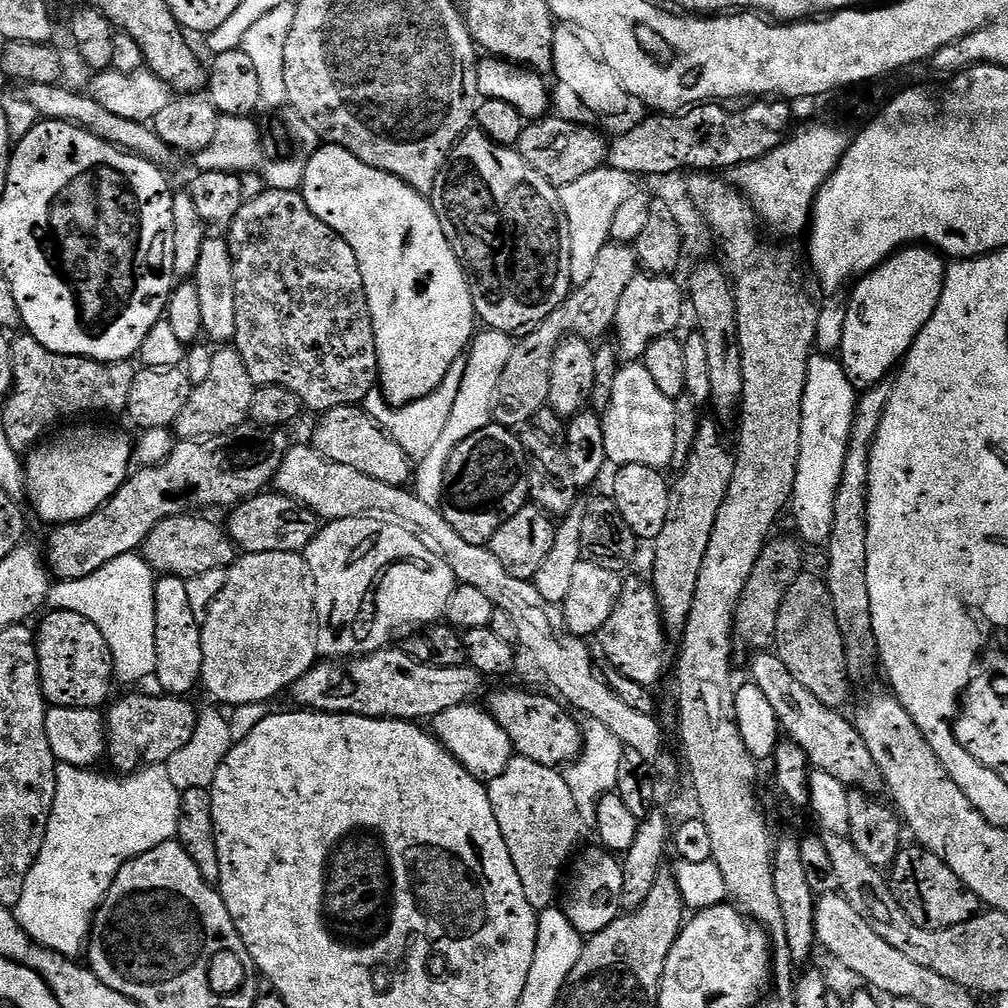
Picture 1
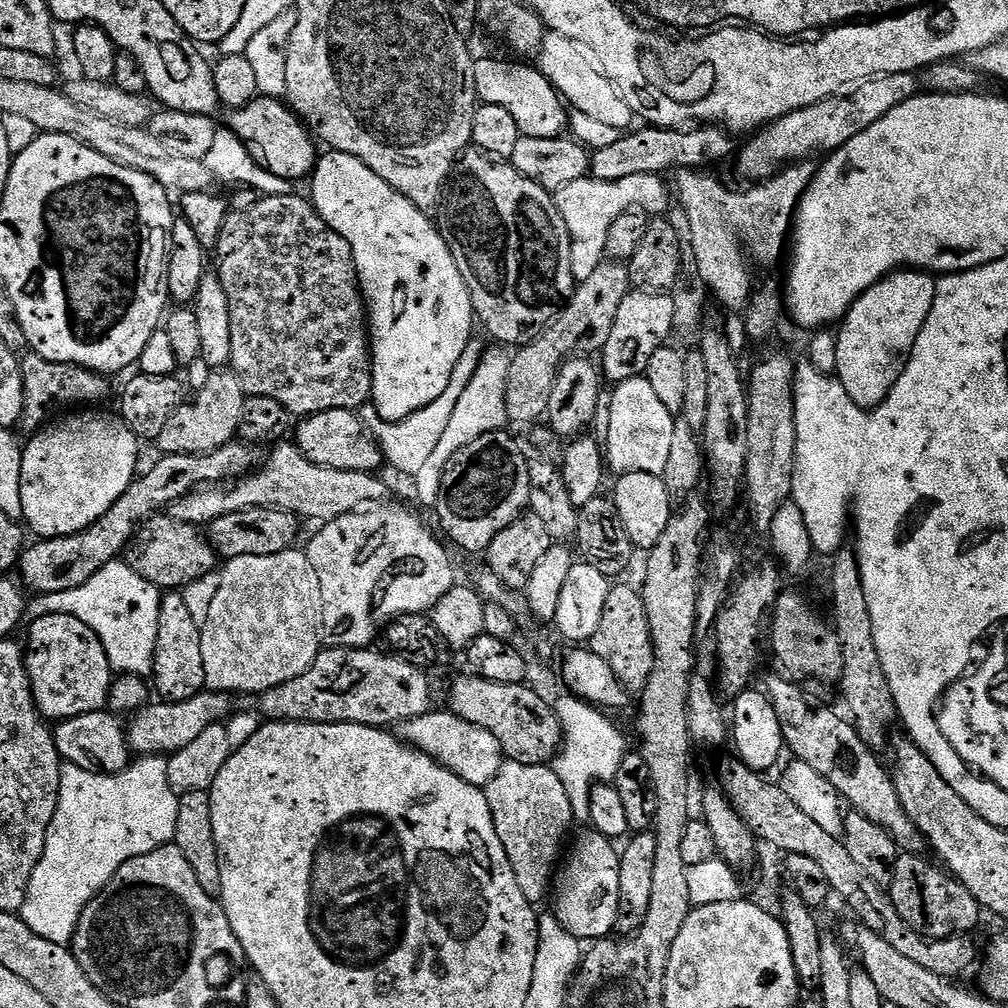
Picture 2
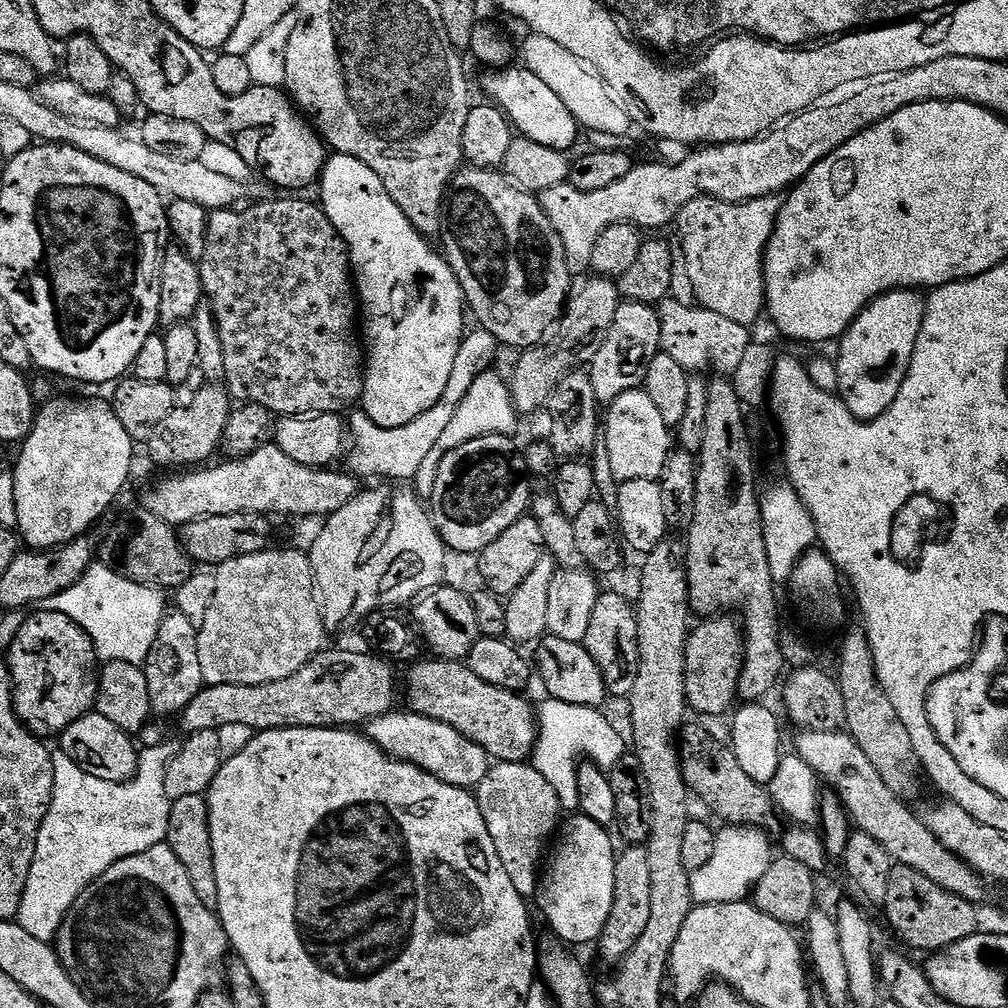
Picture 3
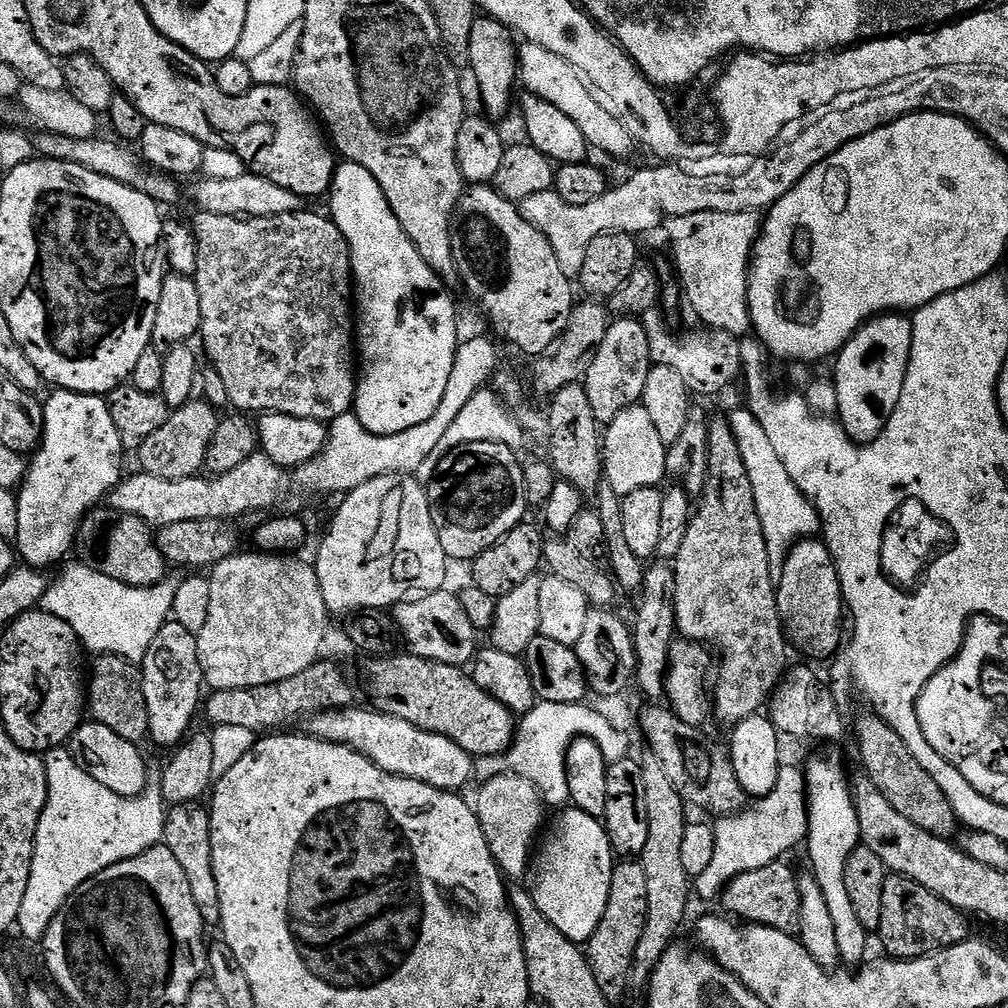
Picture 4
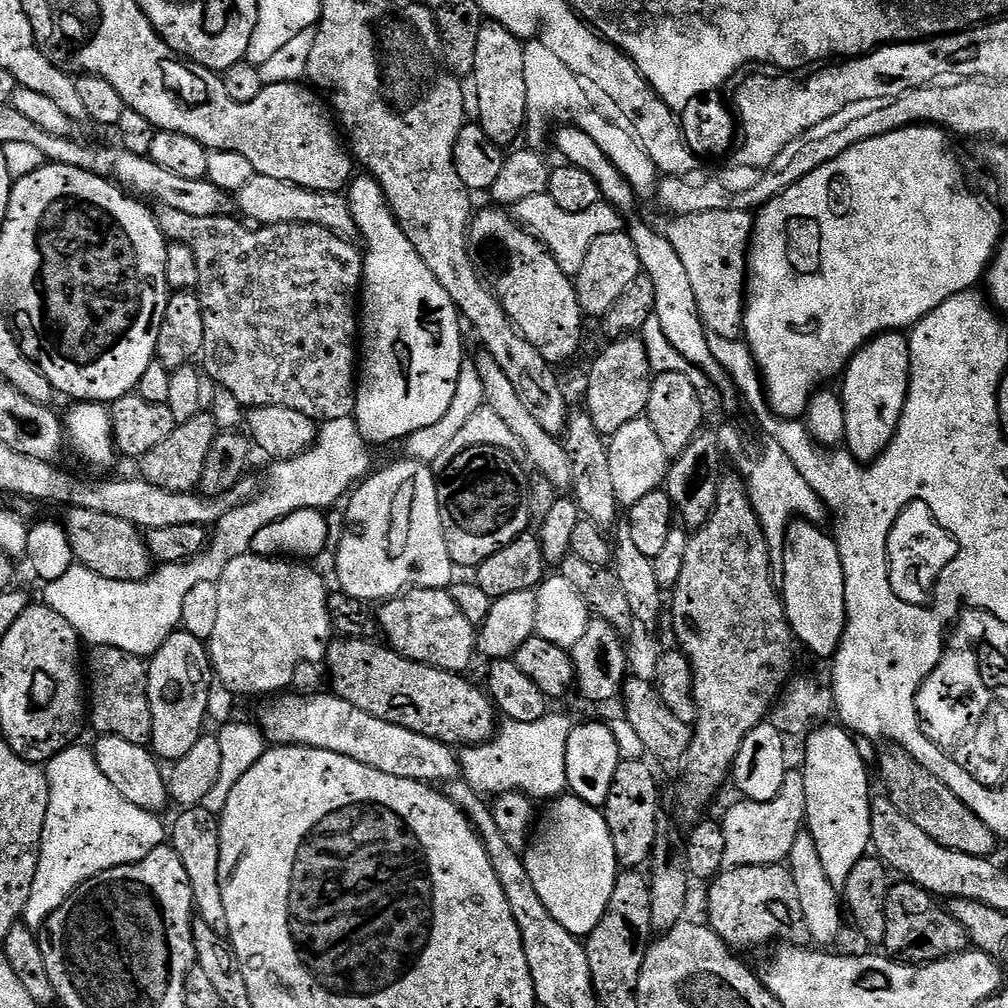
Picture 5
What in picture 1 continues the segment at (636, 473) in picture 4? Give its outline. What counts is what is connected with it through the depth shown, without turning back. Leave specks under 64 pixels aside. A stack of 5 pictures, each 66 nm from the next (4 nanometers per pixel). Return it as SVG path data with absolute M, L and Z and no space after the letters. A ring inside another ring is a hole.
M625 363L614 378L609 408L602 416L607 463L619 467L667 469L671 465L671 455L674 454L673 401L673 397L658 390L654 378L650 378L650 370L646 370L643 363Z

